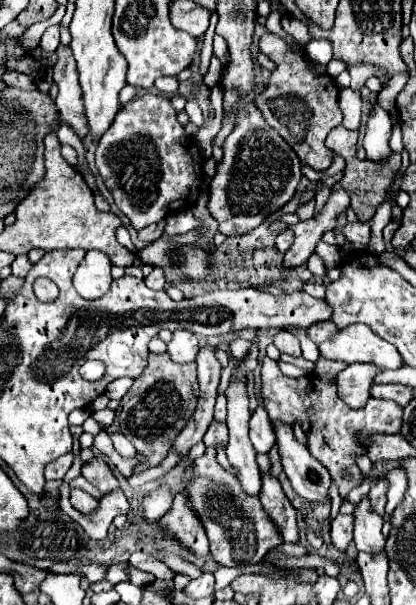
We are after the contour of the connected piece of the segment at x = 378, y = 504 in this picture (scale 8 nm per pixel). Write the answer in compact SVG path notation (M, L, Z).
M386 476L376 478L376 480L372 482L372 488L370 488L368 498L370 498L370 502L372 502L372 508L374 508L374 510L376 510L380 516L384 516L386 492L388 492L388 480L386 480Z

